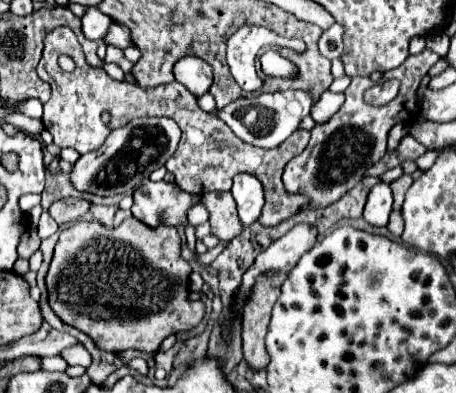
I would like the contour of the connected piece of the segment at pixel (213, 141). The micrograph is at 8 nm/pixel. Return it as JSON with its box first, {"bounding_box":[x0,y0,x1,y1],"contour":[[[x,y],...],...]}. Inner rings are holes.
{"bounding_box":[37,26,311,226],"contour":[[[67,26],[55,28],[53,32],[47,34],[45,50],[37,66],[37,74],[41,80],[51,84],[51,98],[43,104],[43,124],[51,132],[53,142],[59,148],[75,148],[79,154],[97,150],[111,132],[111,128],[109,126],[105,128],[105,124],[101,122],[103,110],[111,110],[111,114],[115,114],[115,128],[125,126],[127,122],[131,122],[131,118],[167,116],[167,118],[173,118],[181,128],[179,148],[169,158],[167,170],[175,176],[177,184],[185,192],[213,192],[213,190],[225,192],[233,184],[235,174],[251,172],[265,186],[265,206],[259,218],[259,222],[265,226],[269,224],[275,226],[291,218],[307,202],[303,196],[287,196],[281,182],[281,174],[285,164],[307,148],[311,138],[309,130],[293,132],[279,148],[271,148],[271,150],[243,144],[243,140],[239,140],[231,132],[231,128],[227,128],[227,124],[219,120],[219,116],[203,112],[197,106],[195,96],[191,96],[191,92],[187,92],[183,84],[169,82],[155,88],[141,88],[137,82],[111,80],[111,76],[105,70],[91,68],[85,62],[77,36]],[[59,54],[69,54],[75,60],[77,68],[73,72],[63,72],[57,64]]]}

